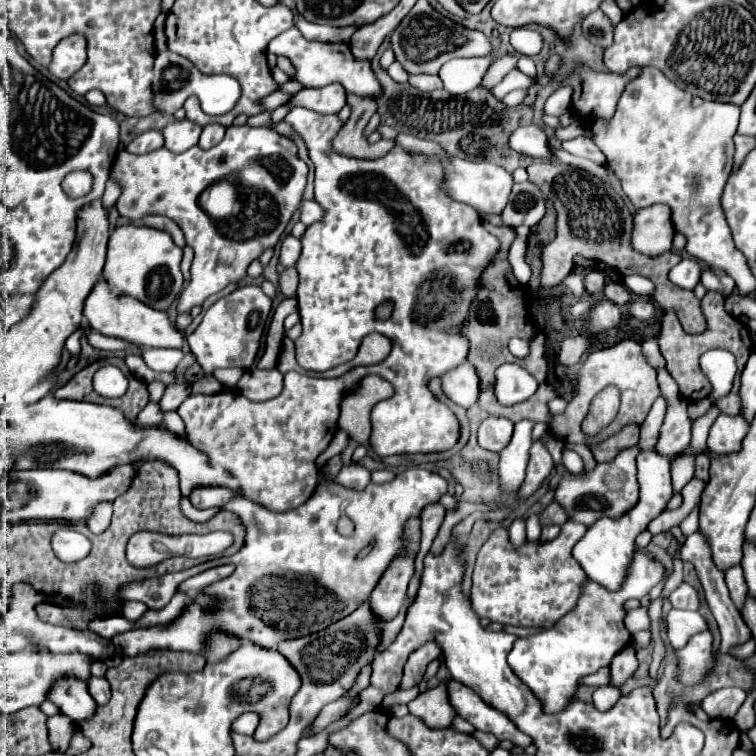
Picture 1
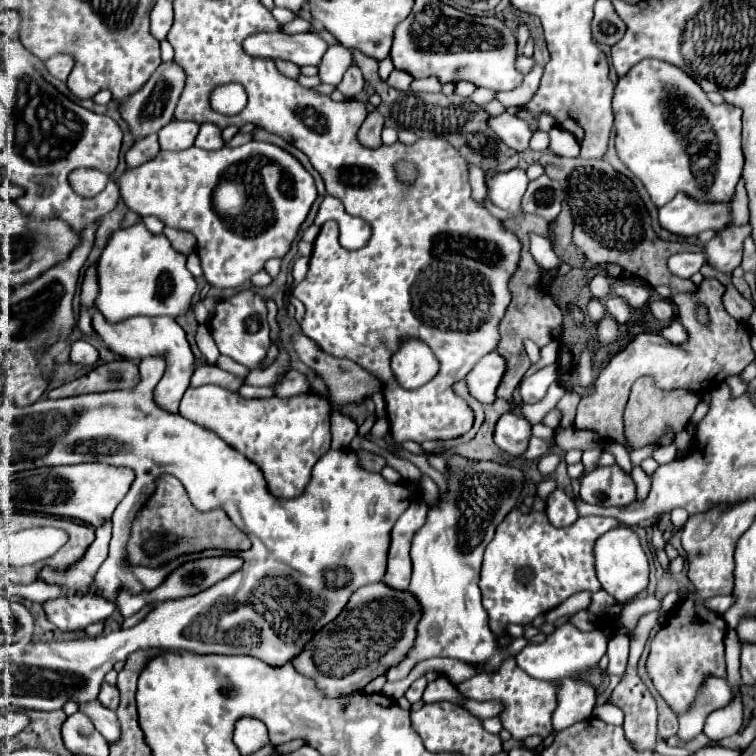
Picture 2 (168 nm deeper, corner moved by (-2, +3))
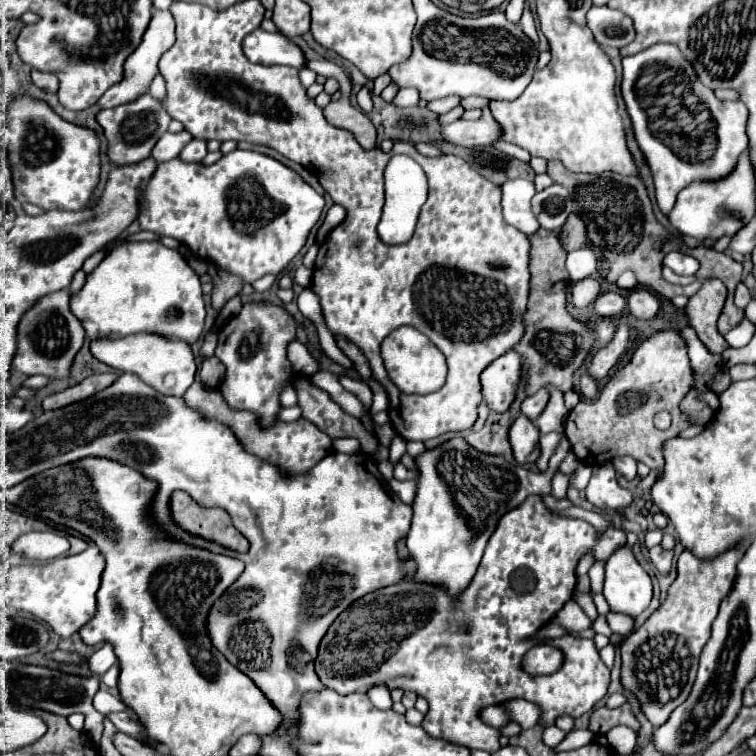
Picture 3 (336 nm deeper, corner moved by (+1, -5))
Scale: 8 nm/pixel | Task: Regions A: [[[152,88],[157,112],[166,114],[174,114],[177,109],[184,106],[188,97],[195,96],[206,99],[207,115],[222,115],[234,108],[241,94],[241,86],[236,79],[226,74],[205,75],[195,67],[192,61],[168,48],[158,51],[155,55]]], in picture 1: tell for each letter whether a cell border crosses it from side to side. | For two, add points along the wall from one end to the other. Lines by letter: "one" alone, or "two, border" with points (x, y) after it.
A: one

